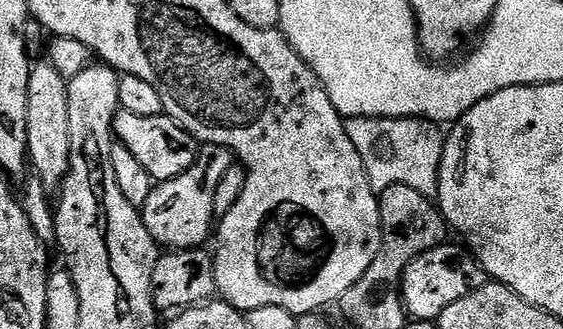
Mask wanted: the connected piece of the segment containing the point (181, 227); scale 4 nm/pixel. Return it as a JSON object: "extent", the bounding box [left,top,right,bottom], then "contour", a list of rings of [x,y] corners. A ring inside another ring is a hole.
{"extent":[139,144,235,251],"contour":[[[202,144],[200,146],[199,152],[197,154],[197,158],[195,159],[195,163],[188,169],[187,171],[183,171],[183,175],[175,175],[175,179],[167,179],[166,181],[158,181],[154,184],[153,190],[151,191],[151,195],[147,195],[147,203],[143,206],[140,206],[139,212],[141,218],[143,219],[143,223],[147,227],[147,231],[151,235],[151,239],[158,247],[165,251],[176,251],[179,249],[200,249],[206,243],[205,240],[210,240],[211,234],[215,229],[215,191],[219,191],[219,179],[223,179],[223,175],[227,175],[227,171],[231,168],[231,166],[235,164],[235,158],[231,150],[227,147],[219,147],[218,145],[207,145]]]}

